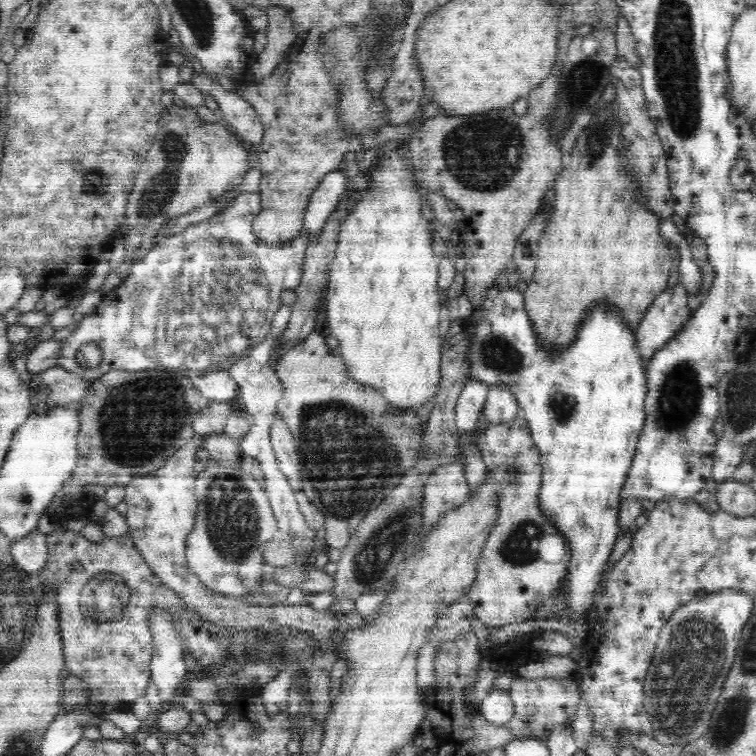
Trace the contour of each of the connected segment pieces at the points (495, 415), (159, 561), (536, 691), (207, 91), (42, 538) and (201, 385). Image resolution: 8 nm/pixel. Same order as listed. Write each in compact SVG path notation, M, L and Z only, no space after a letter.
M489 388L482 411L490 424L500 424L514 420L521 415L520 410L515 396L507 388Z
M192 441L187 442L167 459L164 466L147 475L134 475L125 484L125 501L126 505L128 505L128 512L126 512L125 518L129 527L129 536L135 544L135 548L139 550L139 554L142 555L144 561L151 568L151 572L155 574L155 577L158 578L161 584L168 589L172 589L185 602L187 608L197 613L199 618L208 623L213 622L218 627L233 628L234 630L260 630L270 629L273 623L277 623L280 631L286 629L302 630L310 634L312 639L317 639L318 642L330 639L332 634L338 634L340 625L348 628L359 627L364 622L364 618L356 610L342 613L342 616L340 616L335 612L330 612L328 609L318 611L306 602L299 605L280 604L270 607L258 604L252 605L236 599L236 597L216 593L202 584L199 577L188 567L185 556L186 542L189 535L193 533L197 518L198 502L196 501L194 491L195 480L198 474L194 467L195 459L197 458L195 454L196 449Z
M519 677L511 682L508 687L511 699L513 700L514 714L505 724L510 729L511 736L518 738L538 738L540 741L546 741L553 730L556 728L569 728L576 723L577 709L580 708L581 690L579 679L566 678L535 678L528 679Z
M194 72L191 83L197 90L202 91L204 96L210 95L216 100L223 123L240 140L251 142L252 145L260 145L264 136L264 125L254 107L239 97L236 91L223 90L222 86L212 78L208 73Z
M34 532L18 539L11 546L15 565L31 576L38 574L47 564L49 556L47 535Z
M227 370L206 372L201 377L195 377L194 384L212 401L228 402L240 394L238 383Z

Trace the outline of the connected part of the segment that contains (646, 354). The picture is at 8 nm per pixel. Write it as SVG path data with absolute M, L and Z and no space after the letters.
M681 282L658 295L639 322L636 332L638 354L648 362L658 349L664 349L678 330L691 318L688 295Z

